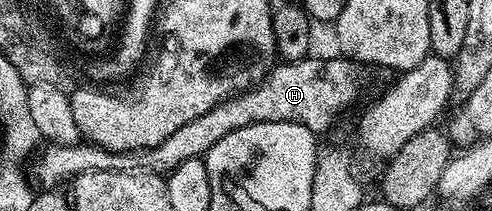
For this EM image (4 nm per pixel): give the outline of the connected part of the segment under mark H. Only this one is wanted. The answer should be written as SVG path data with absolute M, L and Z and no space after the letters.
M347 58L312 59L277 63L255 86L229 96L227 100L214 106L214 110L206 110L206 114L194 118L194 122L186 122L186 126L174 130L174 134L170 134L170 138L165 138L158 146L145 148L142 152L111 152L87 142L49 143L48 149L35 157L36 180L41 184L39 187L52 190L60 186L63 180L68 182L87 172L142 171L167 177L182 162L195 156L203 158L210 146L218 142L218 138L226 138L226 134L258 122L298 122L311 132L323 134L359 98L360 76L356 73L357 65Z

